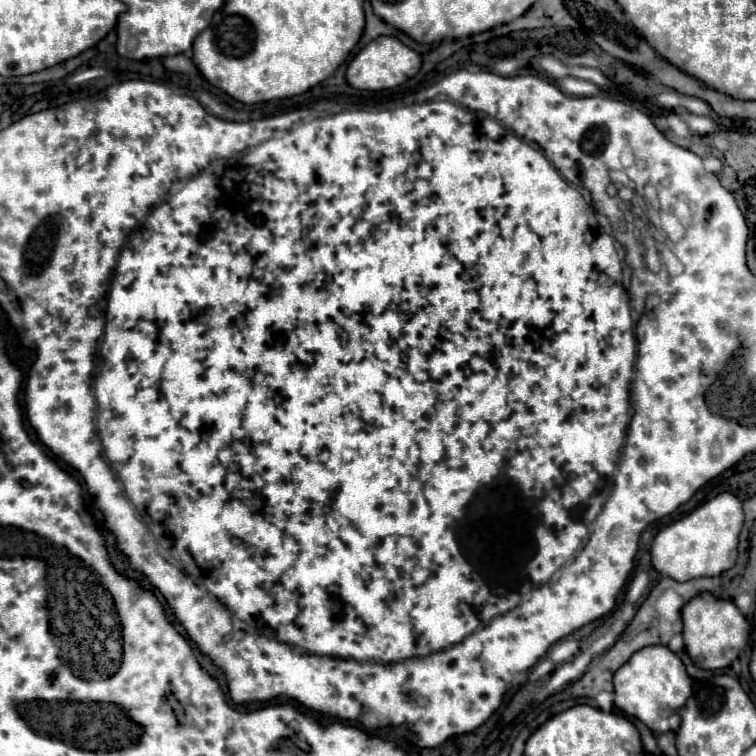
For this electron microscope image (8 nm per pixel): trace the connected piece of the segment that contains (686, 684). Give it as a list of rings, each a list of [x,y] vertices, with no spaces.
[[[650,645],[636,651],[616,673],[614,673],[614,705],[626,715],[640,719],[650,731],[666,733],[676,731],[680,725],[678,715],[662,717],[666,707],[680,709],[684,707],[688,695],[692,693],[692,679],[686,673],[684,663],[676,653],[666,645]]]

